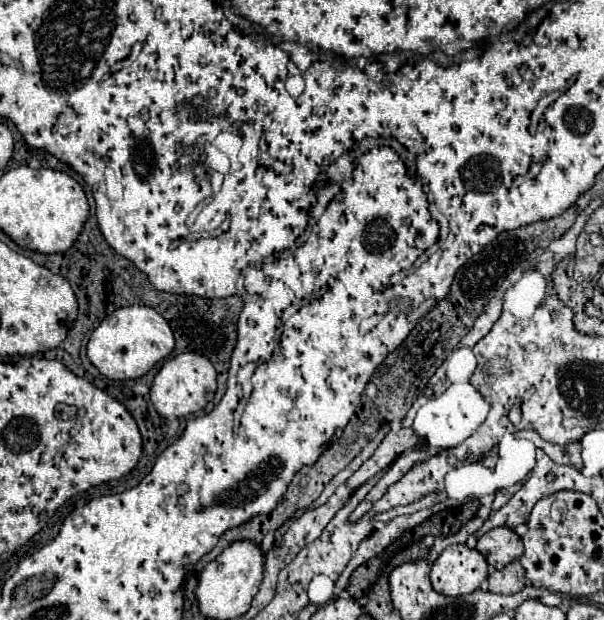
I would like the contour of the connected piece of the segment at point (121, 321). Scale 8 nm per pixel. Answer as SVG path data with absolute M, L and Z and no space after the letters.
M126 306L106 316L88 340L88 358L100 374L112 380L130 380L144 376L156 362L164 360L174 348L174 336L168 322L150 306Z

